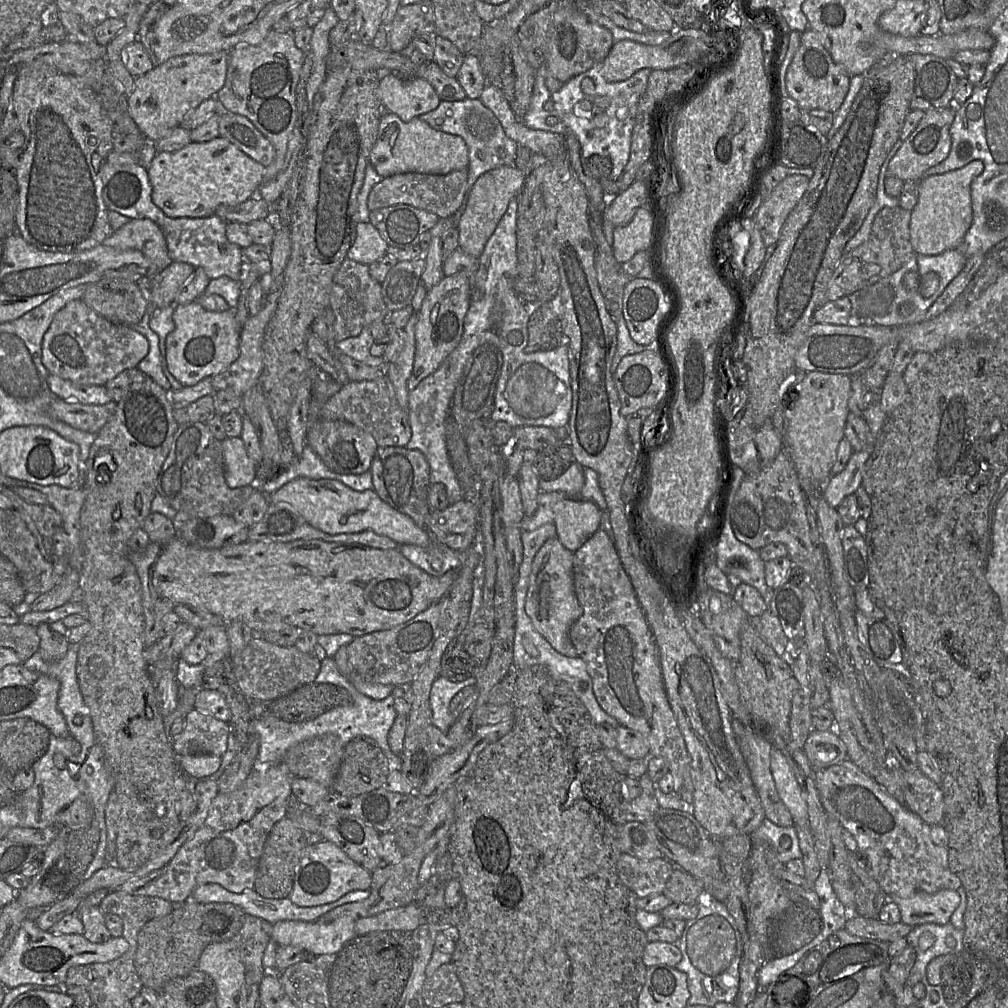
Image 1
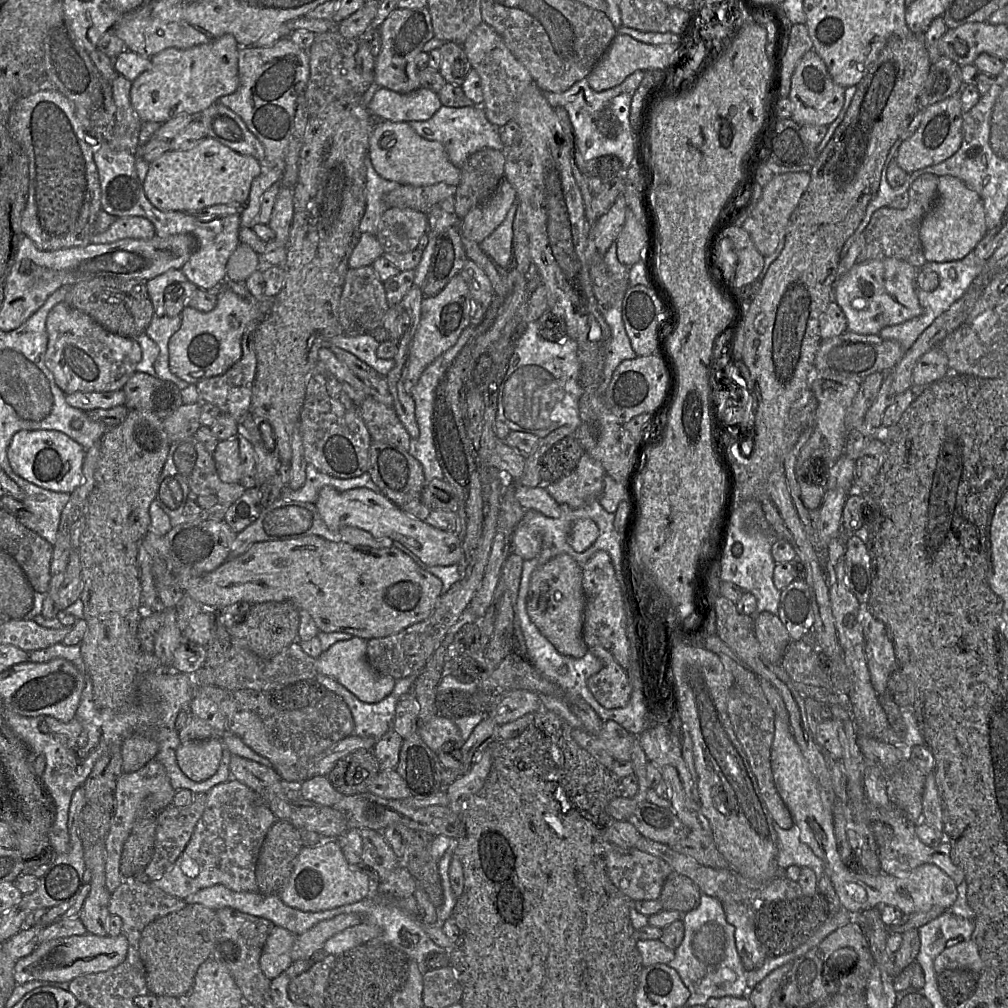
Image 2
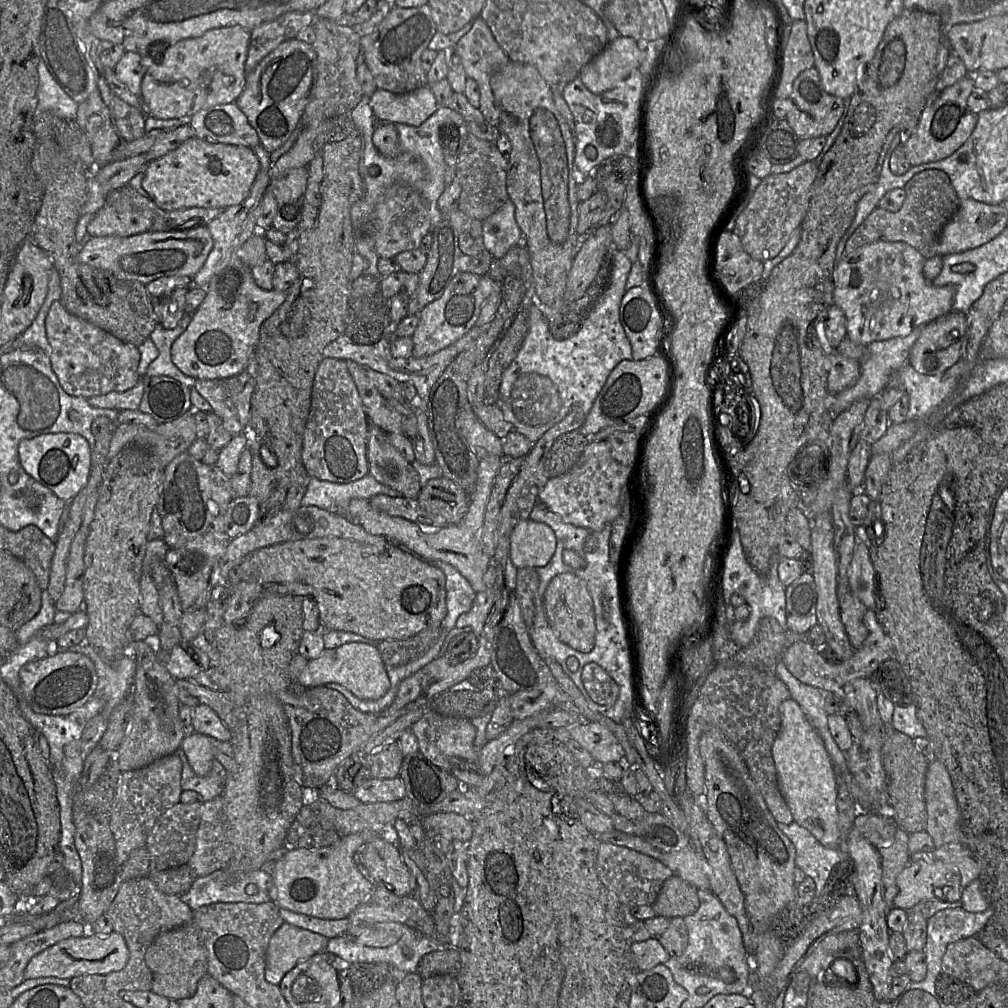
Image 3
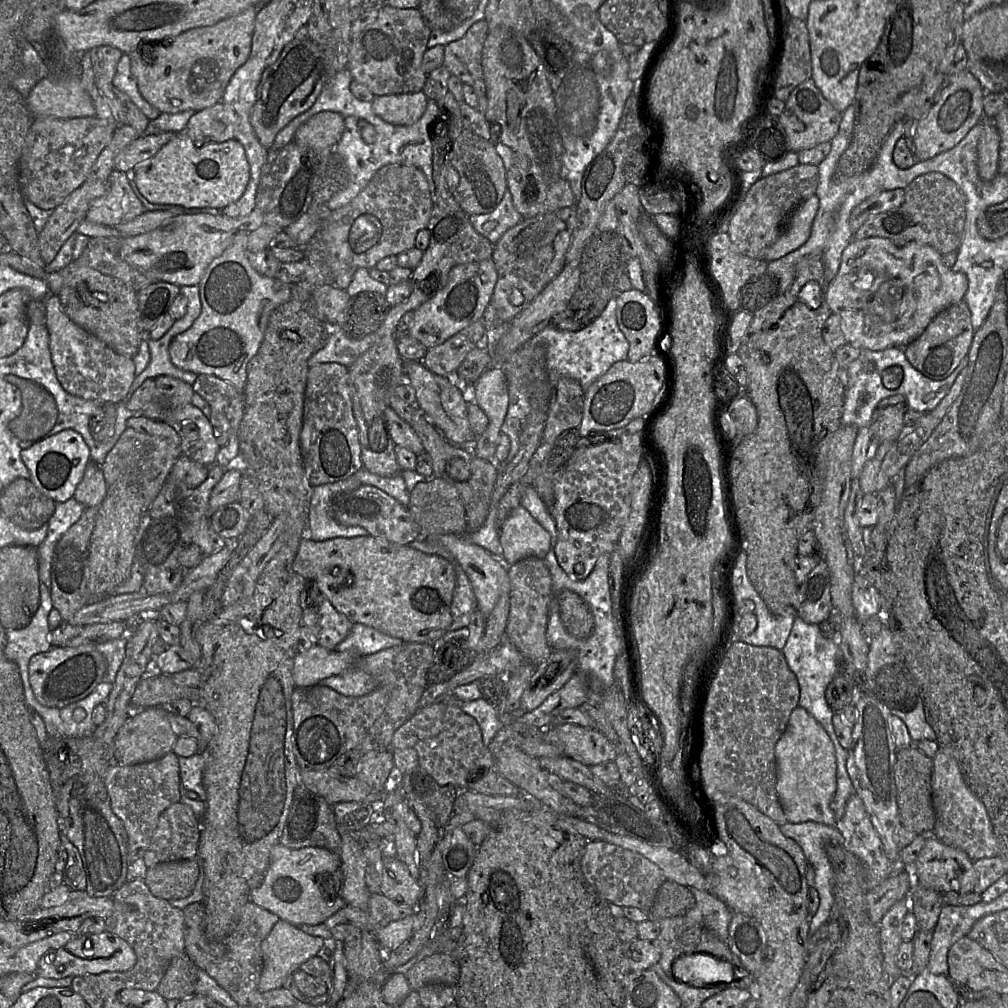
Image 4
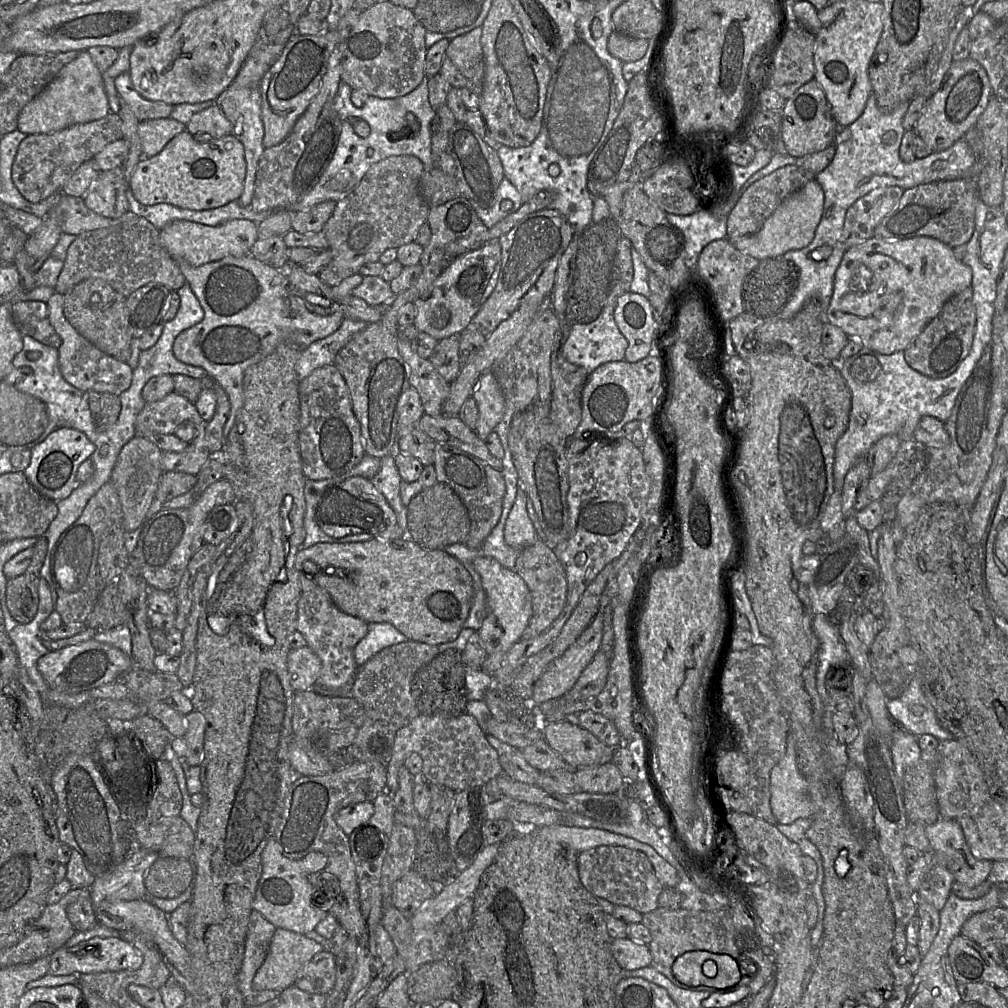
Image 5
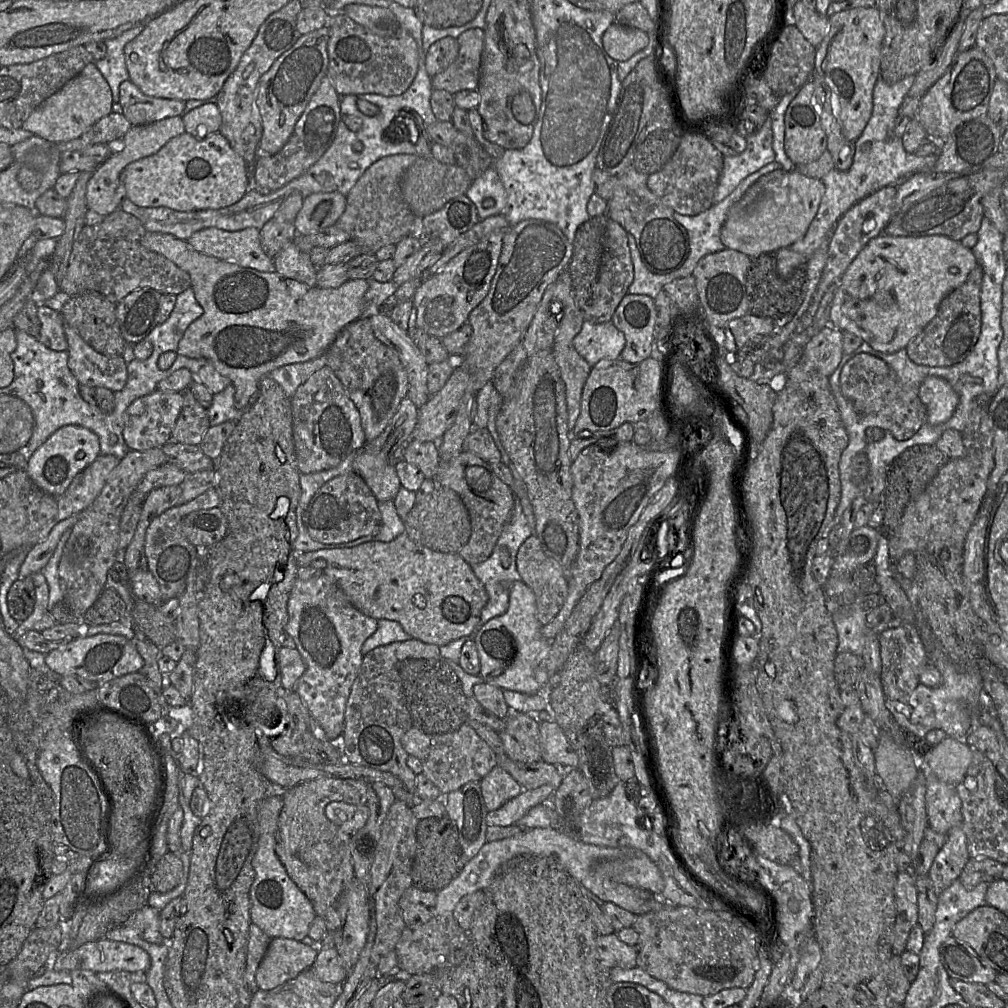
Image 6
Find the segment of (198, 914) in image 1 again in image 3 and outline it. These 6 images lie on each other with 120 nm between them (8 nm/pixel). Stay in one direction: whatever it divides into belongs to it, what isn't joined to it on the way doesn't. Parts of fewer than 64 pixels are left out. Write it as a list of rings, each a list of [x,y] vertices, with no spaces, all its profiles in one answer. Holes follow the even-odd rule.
[[[192,920],[160,933],[147,949],[145,962],[153,975],[151,990],[154,993],[176,1001],[192,997],[208,969],[207,950],[200,929]]]

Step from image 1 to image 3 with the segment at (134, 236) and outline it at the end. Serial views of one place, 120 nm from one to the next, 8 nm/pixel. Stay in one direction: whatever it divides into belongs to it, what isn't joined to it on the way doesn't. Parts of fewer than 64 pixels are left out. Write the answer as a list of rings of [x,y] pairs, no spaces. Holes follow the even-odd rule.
[[[129,184],[111,192],[103,207],[87,226],[92,237],[128,237],[152,231],[153,213],[135,207],[129,198]]]

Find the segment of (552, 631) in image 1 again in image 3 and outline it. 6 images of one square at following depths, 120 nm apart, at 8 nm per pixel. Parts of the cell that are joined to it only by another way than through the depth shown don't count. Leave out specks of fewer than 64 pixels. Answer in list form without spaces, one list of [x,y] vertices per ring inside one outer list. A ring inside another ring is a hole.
[[[573,572],[556,575],[544,595],[546,617],[557,637],[571,648],[591,652],[596,642],[596,617],[592,596],[587,584]]]

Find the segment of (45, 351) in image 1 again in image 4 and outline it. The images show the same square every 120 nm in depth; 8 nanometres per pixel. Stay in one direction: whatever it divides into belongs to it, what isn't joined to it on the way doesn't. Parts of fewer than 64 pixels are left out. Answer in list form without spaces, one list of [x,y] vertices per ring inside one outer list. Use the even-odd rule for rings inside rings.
[[[58,294],[48,295],[45,306],[52,362],[63,388],[72,395],[103,403],[124,400],[136,377],[133,359],[115,352],[98,337],[75,324],[64,312]]]

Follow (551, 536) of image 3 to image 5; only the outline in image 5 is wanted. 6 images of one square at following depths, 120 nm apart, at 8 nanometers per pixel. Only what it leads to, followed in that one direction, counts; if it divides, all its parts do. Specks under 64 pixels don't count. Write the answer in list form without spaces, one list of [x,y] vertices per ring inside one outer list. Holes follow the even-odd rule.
[[[519,479],[516,499],[504,528],[505,543],[517,550],[523,550],[539,539],[528,516],[526,500],[527,495],[522,490],[522,484]]]

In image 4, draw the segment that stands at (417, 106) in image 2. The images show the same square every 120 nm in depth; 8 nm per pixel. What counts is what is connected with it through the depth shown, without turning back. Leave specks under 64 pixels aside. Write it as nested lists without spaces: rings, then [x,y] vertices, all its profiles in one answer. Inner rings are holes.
[[[423,91],[408,94],[375,96],[374,113],[393,125],[409,126],[416,123],[427,107],[428,98]]]

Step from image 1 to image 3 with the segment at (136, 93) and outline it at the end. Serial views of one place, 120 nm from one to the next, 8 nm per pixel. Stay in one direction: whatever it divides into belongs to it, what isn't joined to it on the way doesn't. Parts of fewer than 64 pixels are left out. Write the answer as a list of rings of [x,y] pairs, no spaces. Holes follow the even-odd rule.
[[[235,25],[211,29],[199,37],[183,39],[173,45],[152,45],[152,58],[150,55],[142,56],[145,75],[141,83],[140,100],[145,114],[162,120],[191,118],[201,110],[235,102],[246,83],[245,61],[249,41],[250,31]]]

